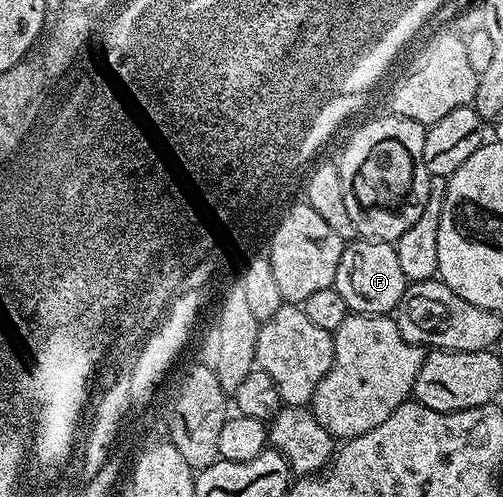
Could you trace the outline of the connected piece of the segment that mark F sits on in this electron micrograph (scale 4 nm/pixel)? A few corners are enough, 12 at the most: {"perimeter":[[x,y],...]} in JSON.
{"perimeter":[[353,240],[333,286],[352,313],[392,315],[407,280],[394,243]]}

